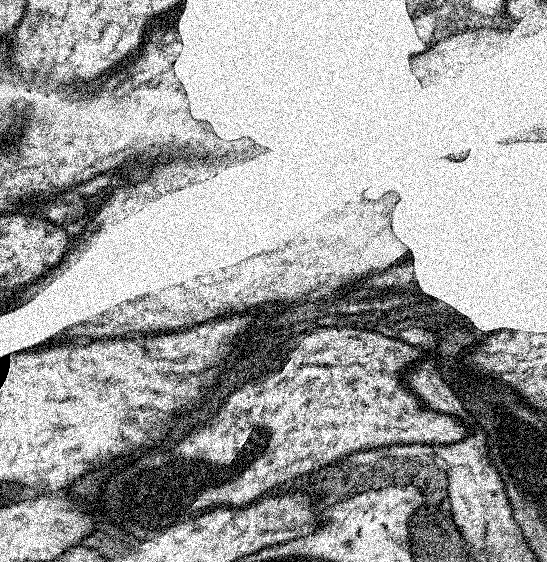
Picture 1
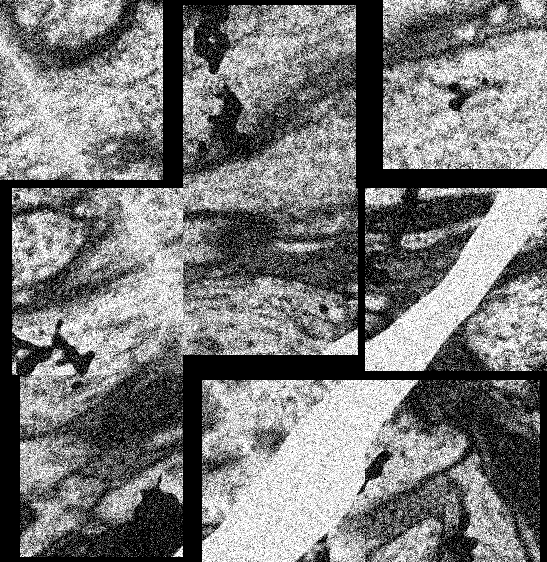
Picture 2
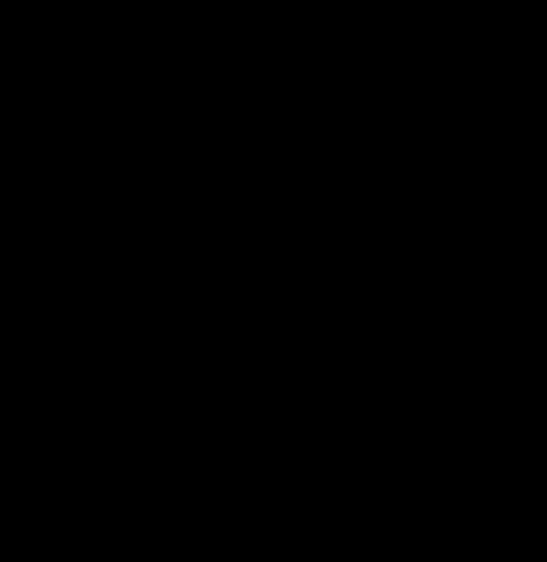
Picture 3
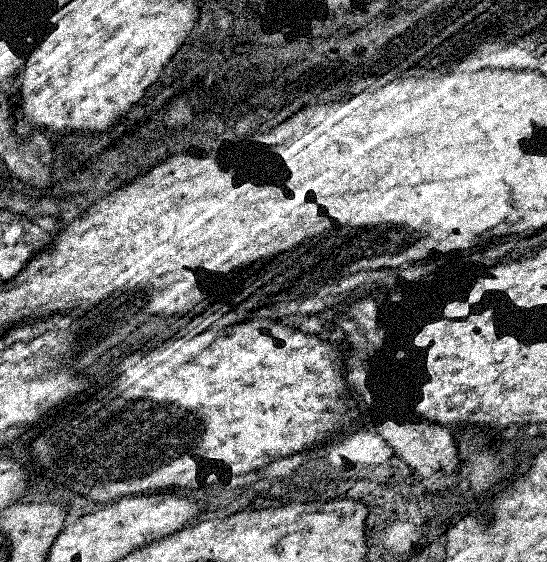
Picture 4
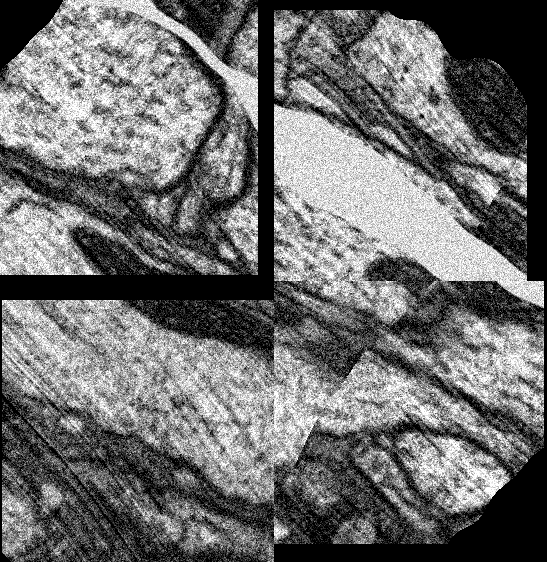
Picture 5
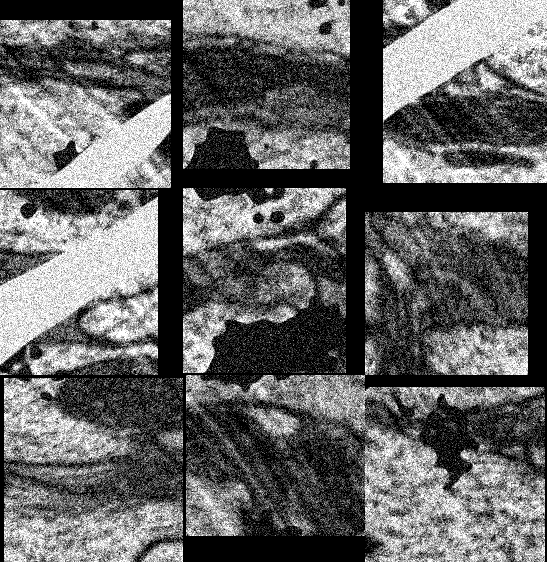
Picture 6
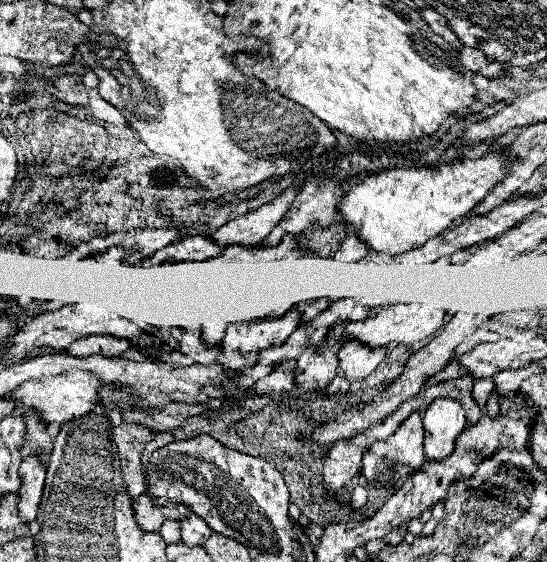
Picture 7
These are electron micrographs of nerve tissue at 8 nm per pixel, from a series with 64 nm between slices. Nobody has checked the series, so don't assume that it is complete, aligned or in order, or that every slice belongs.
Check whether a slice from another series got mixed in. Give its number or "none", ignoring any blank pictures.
7

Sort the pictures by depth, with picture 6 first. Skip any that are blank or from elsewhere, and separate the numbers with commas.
6, 4, 5, 1, 2

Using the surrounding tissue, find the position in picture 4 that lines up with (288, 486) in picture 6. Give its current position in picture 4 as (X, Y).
(216, 79)

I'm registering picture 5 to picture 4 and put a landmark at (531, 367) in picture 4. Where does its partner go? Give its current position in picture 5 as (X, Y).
(111, 66)

